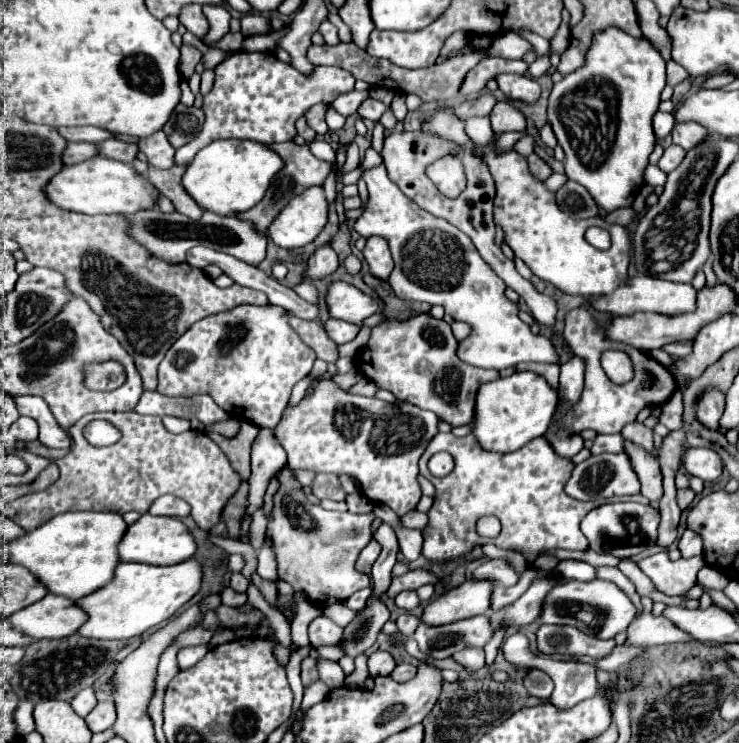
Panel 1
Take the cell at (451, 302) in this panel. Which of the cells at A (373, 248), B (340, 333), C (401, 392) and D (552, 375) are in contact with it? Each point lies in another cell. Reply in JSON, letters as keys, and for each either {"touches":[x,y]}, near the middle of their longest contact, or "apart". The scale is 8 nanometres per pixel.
{"A":{"touches":[389,251]},"B":"apart","C":{"touches":[470,363]},"D":{"touches":[536,362]}}

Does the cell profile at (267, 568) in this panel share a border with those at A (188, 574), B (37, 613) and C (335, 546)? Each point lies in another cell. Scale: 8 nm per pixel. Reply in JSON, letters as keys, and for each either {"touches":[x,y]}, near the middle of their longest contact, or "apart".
{"A":"apart","B":"apart","C":{"touches":[274,556]}}

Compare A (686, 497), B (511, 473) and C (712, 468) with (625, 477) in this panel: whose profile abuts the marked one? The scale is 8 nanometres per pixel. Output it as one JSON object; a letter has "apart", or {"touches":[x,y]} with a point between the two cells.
{"A":"apart","B":{"touches":[568,493]},"C":"apart"}

